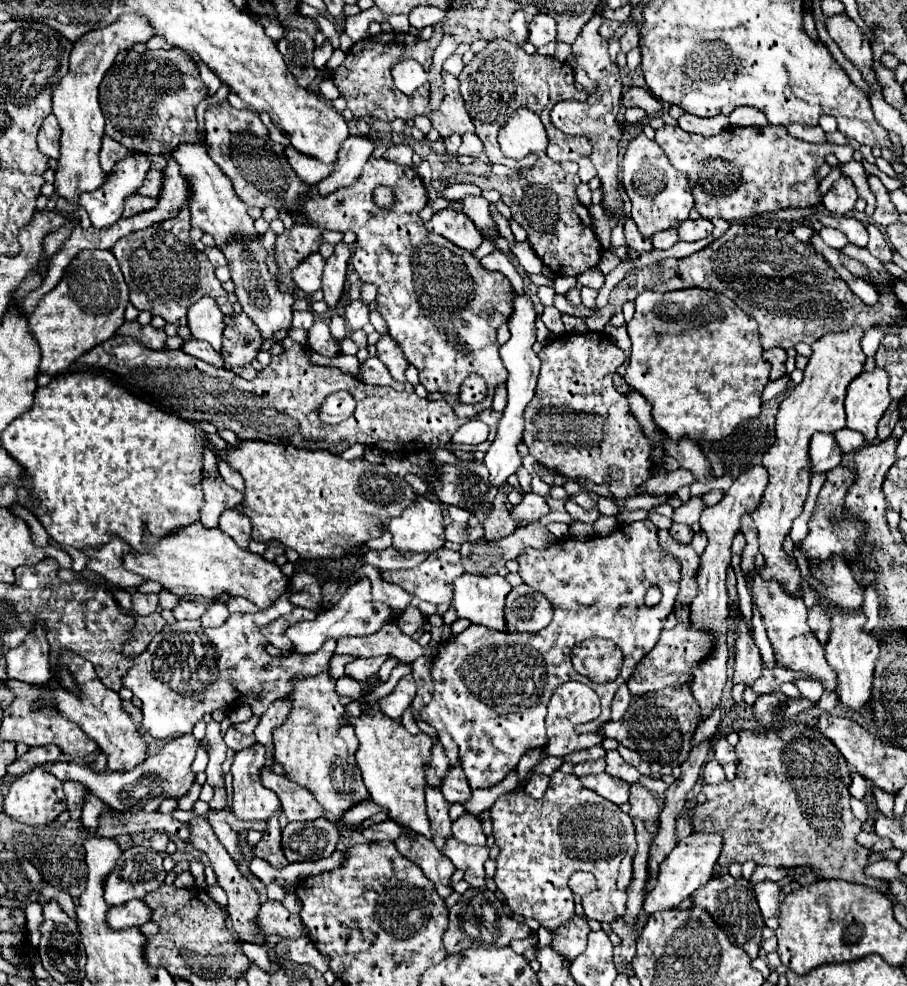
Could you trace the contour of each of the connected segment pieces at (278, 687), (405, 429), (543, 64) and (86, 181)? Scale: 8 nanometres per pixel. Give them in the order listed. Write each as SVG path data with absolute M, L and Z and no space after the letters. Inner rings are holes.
M284 594L272 608L254 614L232 614L220 628L204 628L198 620L166 624L148 648L136 656L134 666L124 676L124 686L142 700L142 726L146 732L160 740L178 738L182 734L192 734L194 724L200 722L204 714L234 710L244 704L248 704L256 716L262 716L274 700L292 692L292 682L296 678L328 672L336 640L326 640L326 644L312 654L272 658L266 652L268 640L260 630L288 614L288 610L292 610L292 602Z
M384 334L380 338L380 342L376 344L376 348L378 348L378 358L388 366L392 378L398 380L400 388L368 386L362 380L340 372L334 366L314 364L306 356L304 346L300 346L292 338L282 340L282 348L284 348L284 352L280 356L272 356L270 364L264 370L260 370L258 376L250 382L236 376L234 372L230 372L226 368L216 368L216 366L210 366L206 362L200 362L200 360L188 356L186 352L180 352L180 350L150 350L150 348L144 348L140 342L134 342L134 340L128 342L128 338L124 338L124 336L114 336L114 338L106 340L104 344L92 348L90 352L86 352L84 356L80 356L76 360L76 368L96 368L96 370L110 372L112 380L116 384L120 384L130 394L154 404L156 408L166 410L170 414L176 414L184 420L194 420L194 422L206 420L206 422L214 424L216 428L228 428L240 440L266 440L266 442L274 442L274 444L292 444L292 446L298 446L298 448L304 448L304 450L328 450L332 454L342 454L352 444L374 446L378 450L384 450L384 452L390 452L390 454L402 454L402 456L418 452L422 448L464 450L464 446L460 446L460 444L456 444L456 446L450 444L454 432L464 424L464 420L460 420L454 414L454 408L446 400L430 402L426 398L416 396L414 386L408 384L406 378L404 378L404 370L406 370L408 362L404 360L404 354L400 352L400 348L396 348L396 342L392 340L392 336ZM352 388L356 388L356 412L348 420L344 420L336 426L320 424L318 408L320 408L324 396L332 394L336 390L350 390L352 392Z
M492 40L482 52L474 56L474 60L464 66L460 80L460 94L466 102L466 110L476 126L478 138L484 142L486 156L492 164L504 164L508 168L524 168L536 162L536 156L528 156L524 160L506 158L496 142L498 130L506 124L506 120L518 110L528 108L536 112L546 126L548 132L548 156L554 162L572 160L578 162L582 156L590 156L592 144L584 136L566 136L564 132L556 130L550 122L550 110L560 100L586 100L586 92L574 86L574 68L568 62L554 60L554 56L540 56L540 54L526 54L518 44L508 40Z
M132 14L132 16L120 16L116 24L110 24L96 32L88 32L88 36L76 40L70 54L70 72L60 80L52 98L54 116L58 118L62 130L60 158L58 158L58 168L54 170L54 190L60 198L78 204L80 194L92 192L102 186L104 172L98 162L98 152L104 136L104 114L98 102L98 86L120 50L132 48L132 44L136 42L146 44L152 36L154 36L154 28L150 26L148 18Z

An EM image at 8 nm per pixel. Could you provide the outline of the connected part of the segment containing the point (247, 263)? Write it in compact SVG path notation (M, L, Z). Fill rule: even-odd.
M260 238L232 240L232 242L222 244L220 250L228 260L230 276L232 276L232 282L236 284L236 296L238 296L238 302L242 306L242 312L258 326L262 340L270 340L276 330L288 328L292 324L294 296L278 290L278 286L276 286L276 282L274 282L274 278L266 266L268 250L262 246Z

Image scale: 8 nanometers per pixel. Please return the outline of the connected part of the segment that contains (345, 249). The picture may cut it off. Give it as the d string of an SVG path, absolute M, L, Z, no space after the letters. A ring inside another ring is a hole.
M340 242L334 250L334 254L328 258L324 276L322 276L322 292L324 292L324 302L328 304L330 310L334 310L342 298L344 292L344 282L346 282L346 266L350 258L350 246Z

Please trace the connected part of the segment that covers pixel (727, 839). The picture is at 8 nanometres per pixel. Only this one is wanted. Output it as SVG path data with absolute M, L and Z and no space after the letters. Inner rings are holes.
M792 724L778 730L740 730L736 754L736 778L716 786L704 784L706 802L692 808L696 832L722 834L722 868L748 860L786 870L808 866L818 870L820 878L840 878L888 894L890 886L886 880L864 874L872 852L856 842L862 826L850 810L852 794L848 788L852 776L848 764L814 724Z

